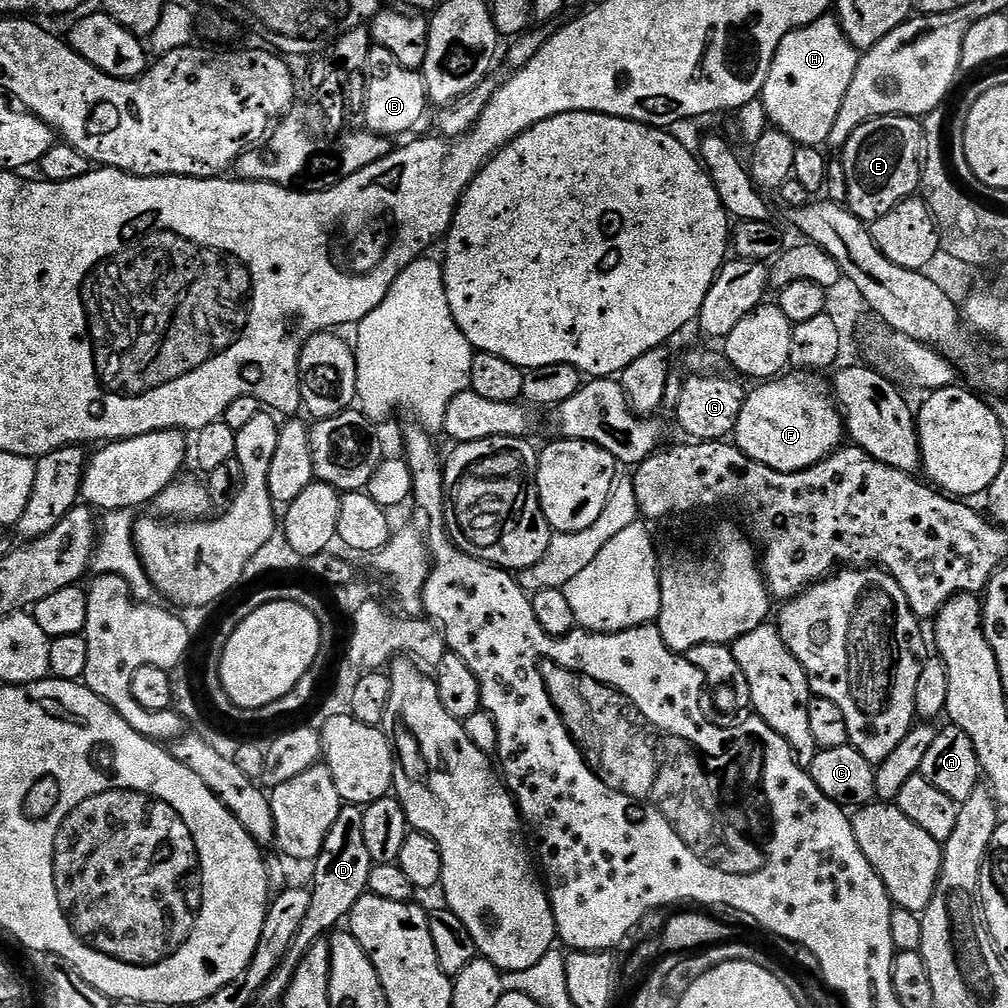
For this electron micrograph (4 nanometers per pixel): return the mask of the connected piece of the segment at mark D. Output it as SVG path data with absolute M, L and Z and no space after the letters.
M344 806L341 807L334 826L330 826L330 834L326 834L326 842L314 861L316 873L312 876L313 885L311 884L310 888L310 910L302 921L286 958L282 958L278 970L274 970L266 986L262 986L258 997L261 1005L279 1005L283 1001L286 990L294 978L294 972L298 970L298 962L302 962L306 950L310 950L310 946L314 946L316 940L331 933L337 926L343 925L352 912L354 902L358 902L358 898L362 898L368 892L368 879L374 865L370 858L370 850L366 850L366 834L362 834L363 817L363 811L359 807Z

